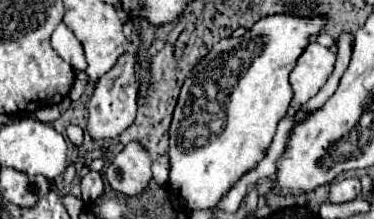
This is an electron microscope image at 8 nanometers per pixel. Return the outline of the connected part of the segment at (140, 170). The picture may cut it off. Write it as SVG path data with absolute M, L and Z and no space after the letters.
M139 141L127 143L105 171L105 177L113 189L125 195L141 193L151 179L149 151Z

